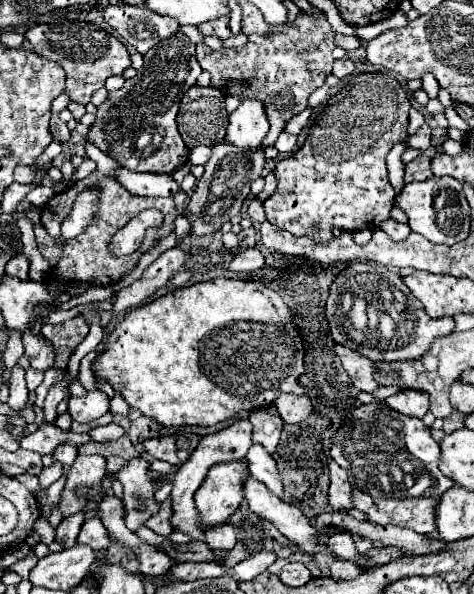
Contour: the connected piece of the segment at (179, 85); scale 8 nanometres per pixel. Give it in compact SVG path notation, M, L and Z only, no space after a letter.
M181 31L163 39L157 47L151 47L143 59L147 61L137 69L137 75L127 79L119 91L111 91L107 101L99 105L97 119L91 125L87 139L121 167L171 173L189 159L189 149L177 131L175 117L181 95L197 83L201 65L195 59L195 45Z

